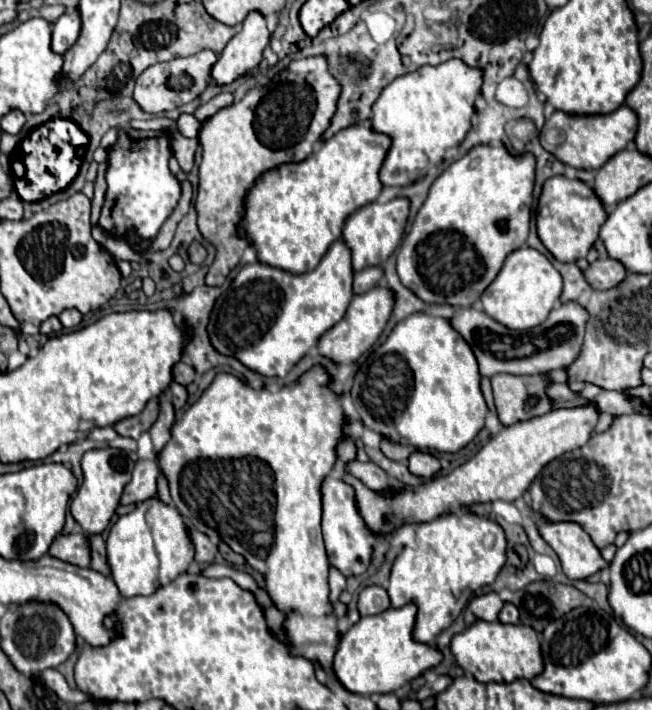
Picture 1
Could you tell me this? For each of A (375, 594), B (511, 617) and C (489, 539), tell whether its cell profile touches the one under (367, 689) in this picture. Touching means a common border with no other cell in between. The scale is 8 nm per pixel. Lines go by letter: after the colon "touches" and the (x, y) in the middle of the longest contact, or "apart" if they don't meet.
A: touches (377, 613)
B: apart
C: touches (414, 623)

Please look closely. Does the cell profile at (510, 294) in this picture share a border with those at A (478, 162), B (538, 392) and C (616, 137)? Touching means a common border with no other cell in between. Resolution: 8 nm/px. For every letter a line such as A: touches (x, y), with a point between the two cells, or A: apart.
A: touches (499, 271)
B: apart
C: apart

